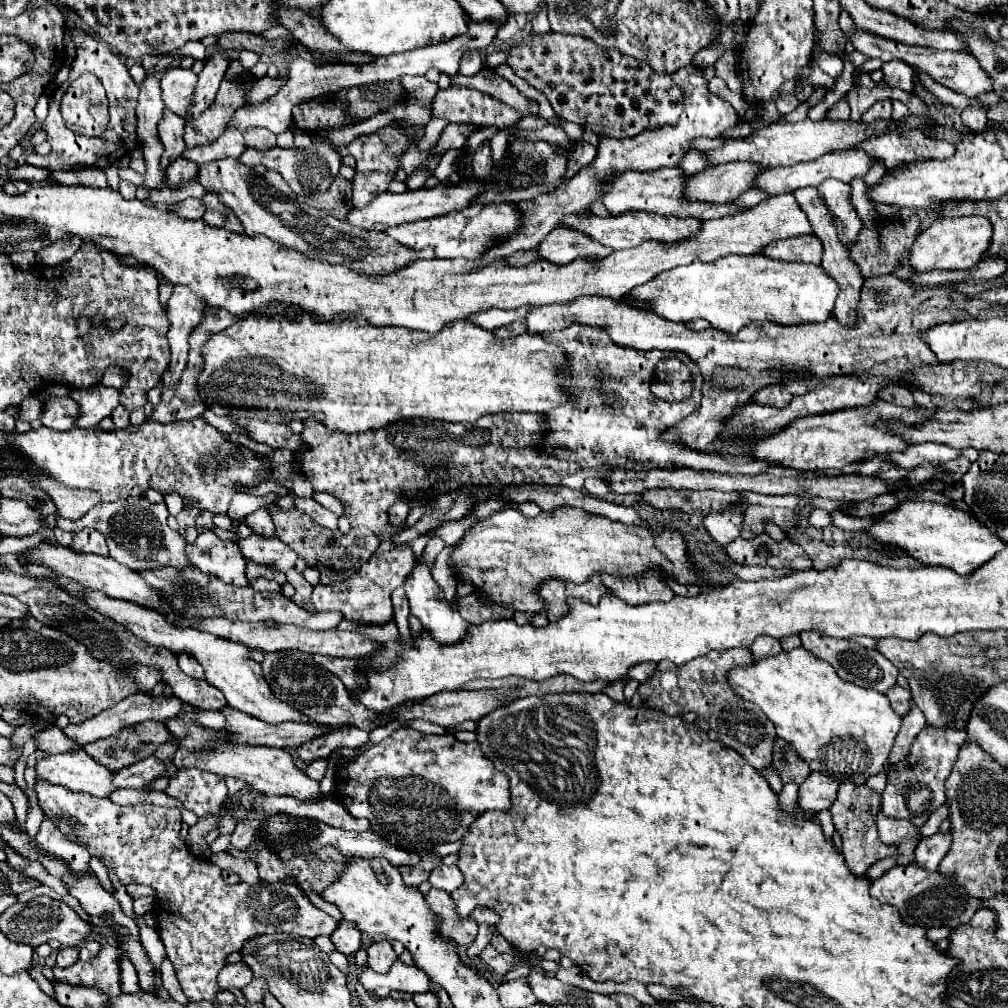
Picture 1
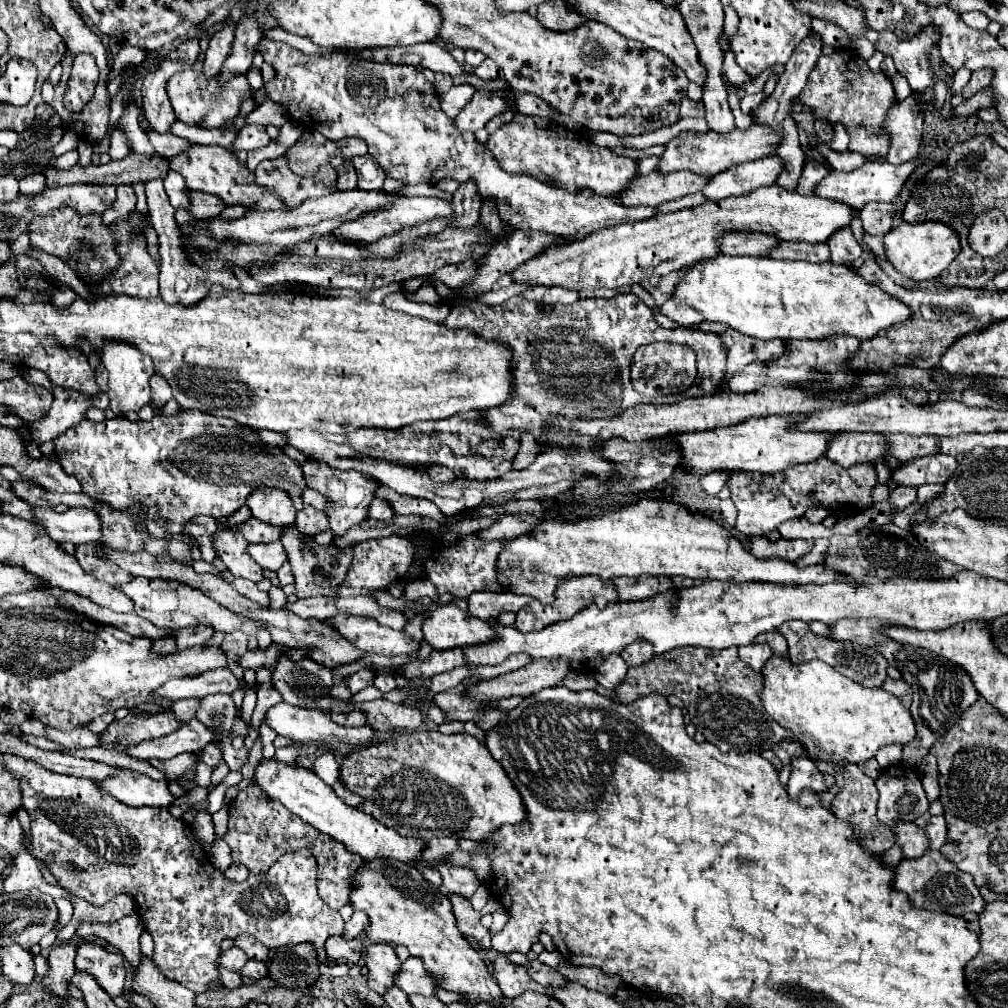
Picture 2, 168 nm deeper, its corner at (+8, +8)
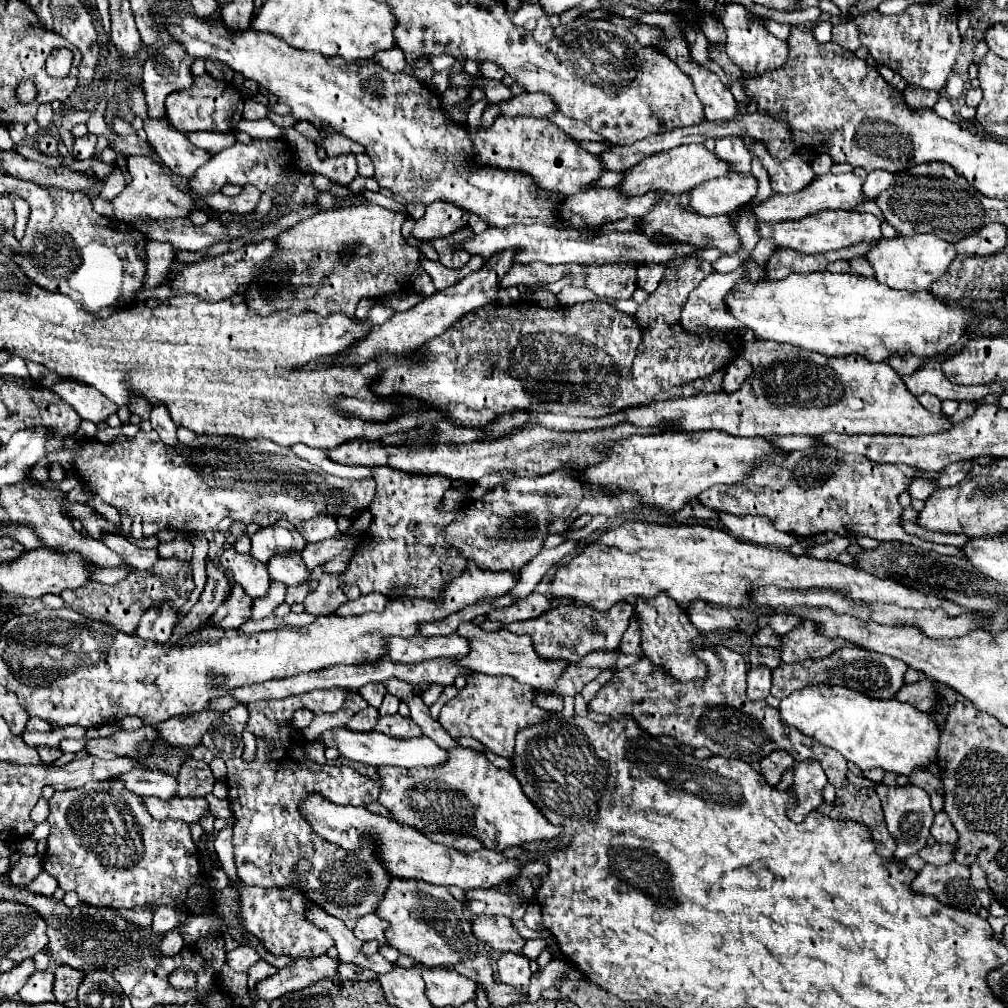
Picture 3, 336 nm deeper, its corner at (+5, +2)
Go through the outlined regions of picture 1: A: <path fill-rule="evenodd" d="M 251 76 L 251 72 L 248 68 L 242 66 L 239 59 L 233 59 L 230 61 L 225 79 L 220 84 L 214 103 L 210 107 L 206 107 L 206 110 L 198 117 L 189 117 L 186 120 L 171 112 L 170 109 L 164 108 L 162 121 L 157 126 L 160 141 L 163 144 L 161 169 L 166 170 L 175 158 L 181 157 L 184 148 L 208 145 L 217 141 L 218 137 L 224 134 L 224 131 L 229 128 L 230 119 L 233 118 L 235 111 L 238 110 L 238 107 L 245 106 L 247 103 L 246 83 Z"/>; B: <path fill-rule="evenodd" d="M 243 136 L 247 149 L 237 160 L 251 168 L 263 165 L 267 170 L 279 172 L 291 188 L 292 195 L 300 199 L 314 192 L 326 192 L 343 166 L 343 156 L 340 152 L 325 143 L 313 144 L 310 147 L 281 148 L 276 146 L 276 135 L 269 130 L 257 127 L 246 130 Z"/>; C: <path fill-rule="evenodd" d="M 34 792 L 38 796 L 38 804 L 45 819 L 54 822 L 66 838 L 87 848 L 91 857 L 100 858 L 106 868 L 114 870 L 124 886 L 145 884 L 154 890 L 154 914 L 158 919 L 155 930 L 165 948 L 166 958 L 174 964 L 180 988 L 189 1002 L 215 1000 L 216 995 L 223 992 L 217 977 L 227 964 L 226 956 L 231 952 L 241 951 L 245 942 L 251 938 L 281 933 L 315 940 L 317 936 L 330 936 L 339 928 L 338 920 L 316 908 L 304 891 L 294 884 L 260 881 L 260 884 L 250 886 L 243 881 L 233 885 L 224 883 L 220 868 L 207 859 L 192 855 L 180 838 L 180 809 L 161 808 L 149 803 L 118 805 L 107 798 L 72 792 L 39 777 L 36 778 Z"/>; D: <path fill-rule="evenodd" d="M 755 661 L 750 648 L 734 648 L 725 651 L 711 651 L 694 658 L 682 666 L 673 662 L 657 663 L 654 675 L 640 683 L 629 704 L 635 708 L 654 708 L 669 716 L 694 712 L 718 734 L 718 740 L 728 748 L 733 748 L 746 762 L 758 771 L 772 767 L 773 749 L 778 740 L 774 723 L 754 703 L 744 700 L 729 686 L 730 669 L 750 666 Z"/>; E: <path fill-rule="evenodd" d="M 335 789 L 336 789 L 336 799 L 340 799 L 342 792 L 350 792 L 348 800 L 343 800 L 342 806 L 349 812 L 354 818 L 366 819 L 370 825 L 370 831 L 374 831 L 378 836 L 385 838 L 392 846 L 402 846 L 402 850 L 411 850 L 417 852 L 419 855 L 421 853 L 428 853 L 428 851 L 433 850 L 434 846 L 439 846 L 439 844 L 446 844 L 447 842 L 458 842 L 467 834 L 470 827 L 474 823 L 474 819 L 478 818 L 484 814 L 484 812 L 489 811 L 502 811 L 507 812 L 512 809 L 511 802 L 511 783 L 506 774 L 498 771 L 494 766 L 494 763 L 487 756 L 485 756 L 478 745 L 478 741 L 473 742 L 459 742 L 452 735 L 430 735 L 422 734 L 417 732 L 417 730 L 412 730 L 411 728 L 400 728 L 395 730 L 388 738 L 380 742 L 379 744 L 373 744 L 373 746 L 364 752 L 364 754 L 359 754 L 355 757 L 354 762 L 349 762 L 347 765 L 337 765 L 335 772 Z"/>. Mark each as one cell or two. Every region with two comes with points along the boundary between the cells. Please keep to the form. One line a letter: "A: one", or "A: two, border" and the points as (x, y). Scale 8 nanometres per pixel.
A: two, border (186, 120), (182, 131), (182, 141), (188, 147)
B: two, border (276, 146), (268, 149), (247, 148)
C: one
D: one
E: one

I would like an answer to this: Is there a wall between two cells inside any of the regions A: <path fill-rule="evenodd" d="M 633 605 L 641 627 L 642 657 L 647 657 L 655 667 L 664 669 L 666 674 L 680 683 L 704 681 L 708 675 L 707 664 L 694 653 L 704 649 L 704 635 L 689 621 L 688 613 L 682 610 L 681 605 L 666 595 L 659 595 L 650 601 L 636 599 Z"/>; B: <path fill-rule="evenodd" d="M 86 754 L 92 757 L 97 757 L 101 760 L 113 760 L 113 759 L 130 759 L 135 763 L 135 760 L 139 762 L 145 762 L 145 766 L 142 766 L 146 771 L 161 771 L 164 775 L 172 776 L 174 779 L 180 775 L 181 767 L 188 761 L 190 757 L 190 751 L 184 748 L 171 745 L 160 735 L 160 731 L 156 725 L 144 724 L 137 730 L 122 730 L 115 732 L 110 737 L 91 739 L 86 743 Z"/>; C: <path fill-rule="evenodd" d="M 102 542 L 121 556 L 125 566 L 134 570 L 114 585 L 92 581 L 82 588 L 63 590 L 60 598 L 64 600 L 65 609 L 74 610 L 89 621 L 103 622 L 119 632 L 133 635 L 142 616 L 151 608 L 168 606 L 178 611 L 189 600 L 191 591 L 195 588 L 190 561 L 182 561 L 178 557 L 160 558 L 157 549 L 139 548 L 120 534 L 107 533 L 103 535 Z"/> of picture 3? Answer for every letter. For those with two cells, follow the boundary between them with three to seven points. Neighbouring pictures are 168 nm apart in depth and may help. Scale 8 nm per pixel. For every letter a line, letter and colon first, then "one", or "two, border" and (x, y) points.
A: one
B: one
C: two, border (160, 559), (148, 570), (133, 570)

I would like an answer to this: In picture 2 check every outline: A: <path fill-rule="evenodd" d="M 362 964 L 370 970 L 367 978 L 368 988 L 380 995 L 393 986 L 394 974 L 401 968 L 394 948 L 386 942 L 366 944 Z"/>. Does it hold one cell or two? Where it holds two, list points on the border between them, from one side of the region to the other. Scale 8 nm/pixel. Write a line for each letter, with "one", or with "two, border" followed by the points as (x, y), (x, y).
A: one

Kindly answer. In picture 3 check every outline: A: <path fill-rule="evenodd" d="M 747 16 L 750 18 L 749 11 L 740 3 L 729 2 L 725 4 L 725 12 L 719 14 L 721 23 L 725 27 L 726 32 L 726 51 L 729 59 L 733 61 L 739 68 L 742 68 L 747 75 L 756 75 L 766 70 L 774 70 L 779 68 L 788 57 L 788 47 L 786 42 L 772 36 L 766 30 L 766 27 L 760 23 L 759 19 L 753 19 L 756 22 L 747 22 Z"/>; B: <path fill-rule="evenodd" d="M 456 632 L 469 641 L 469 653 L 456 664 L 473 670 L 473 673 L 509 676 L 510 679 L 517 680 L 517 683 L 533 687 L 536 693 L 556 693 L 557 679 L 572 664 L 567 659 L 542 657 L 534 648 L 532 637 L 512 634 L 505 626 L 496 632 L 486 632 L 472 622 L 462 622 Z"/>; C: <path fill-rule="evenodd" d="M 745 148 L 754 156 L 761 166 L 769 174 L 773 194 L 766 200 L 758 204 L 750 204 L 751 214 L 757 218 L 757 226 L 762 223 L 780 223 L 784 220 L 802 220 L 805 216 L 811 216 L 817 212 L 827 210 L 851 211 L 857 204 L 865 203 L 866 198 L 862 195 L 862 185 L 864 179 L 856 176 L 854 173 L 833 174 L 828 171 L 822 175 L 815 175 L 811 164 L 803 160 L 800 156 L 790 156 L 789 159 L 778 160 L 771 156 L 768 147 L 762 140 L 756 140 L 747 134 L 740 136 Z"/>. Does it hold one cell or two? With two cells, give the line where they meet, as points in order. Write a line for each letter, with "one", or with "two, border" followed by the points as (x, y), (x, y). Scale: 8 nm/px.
A: one
B: one
C: two, border (816, 176), (799, 191), (775, 191), (773, 193)

